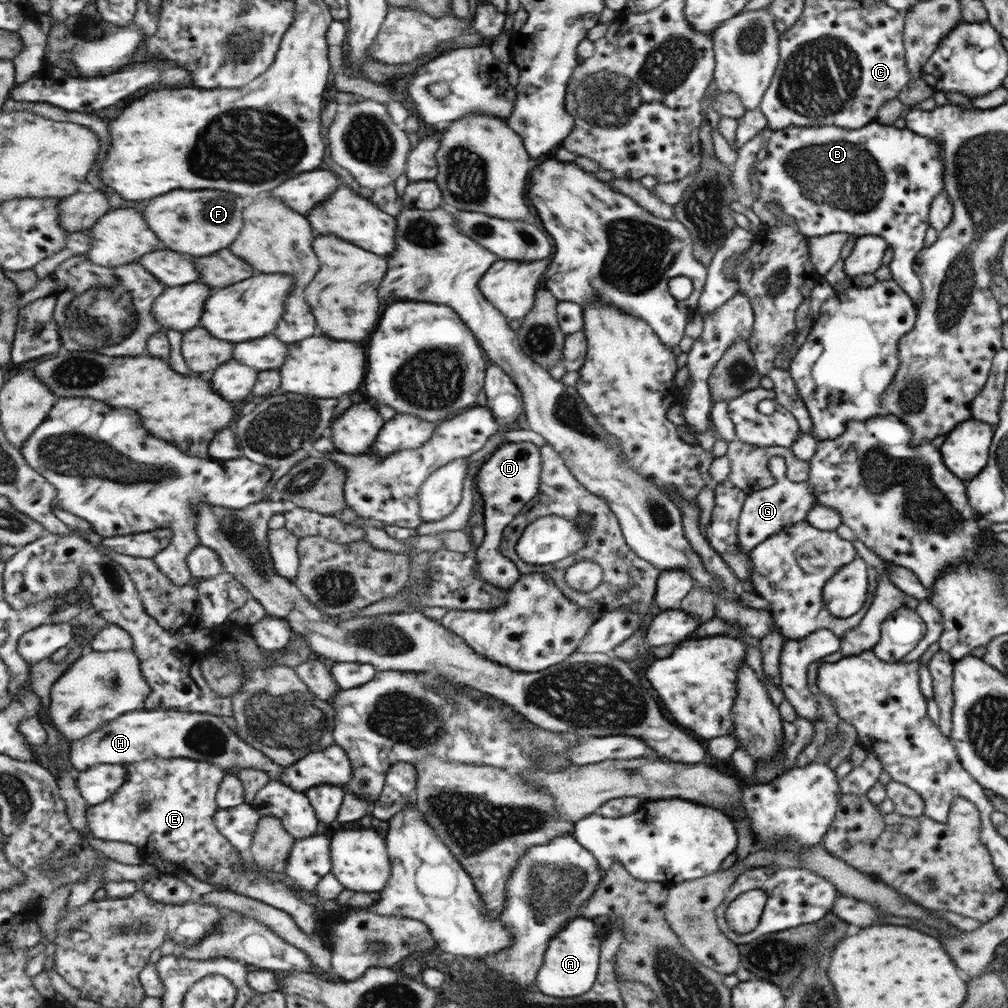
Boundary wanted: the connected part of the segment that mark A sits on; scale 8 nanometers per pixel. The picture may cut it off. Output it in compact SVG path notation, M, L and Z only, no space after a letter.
M583 916L564 924L546 944L542 966L538 968L535 990L551 998L568 998L587 992L596 979L600 940L595 936L597 927Z

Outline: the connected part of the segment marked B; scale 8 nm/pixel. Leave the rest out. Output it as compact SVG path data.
M873 120L865 127L853 130L835 125L787 127L771 131L766 143L766 155L754 166L752 174L759 184L758 197L750 203L751 212L759 218L762 226L776 223L776 218L768 211L769 205L773 204L794 220L794 225L806 238L837 232L883 238L893 249L893 259L888 265L891 279L918 305L921 302L921 283L913 270L913 258L917 258L919 250L923 249L923 234L930 225L929 210L944 185L944 178L941 178L943 162L939 158L941 150L933 139Z

